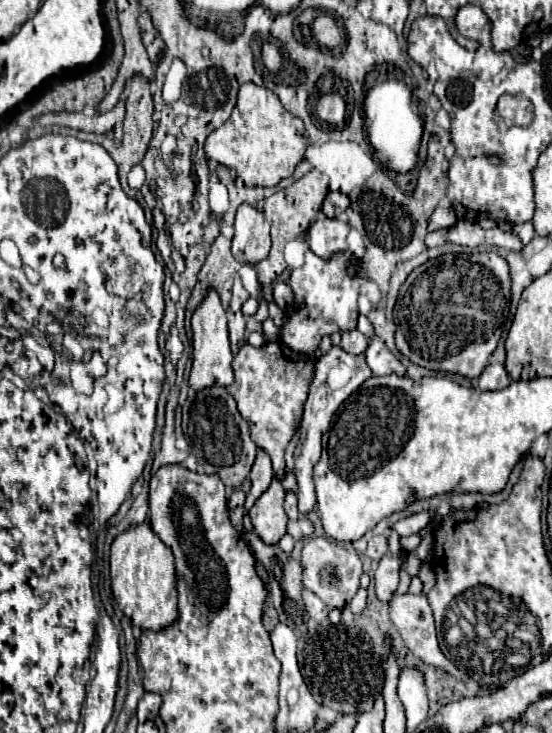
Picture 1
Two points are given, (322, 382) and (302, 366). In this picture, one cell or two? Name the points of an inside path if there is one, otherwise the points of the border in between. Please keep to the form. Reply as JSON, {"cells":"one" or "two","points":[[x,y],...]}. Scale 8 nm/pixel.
{"cells":"two","points":[[299,428],[303,416],[304,404],[306,403],[308,397],[310,382],[312,381],[312,378],[314,378],[315,361]]}

